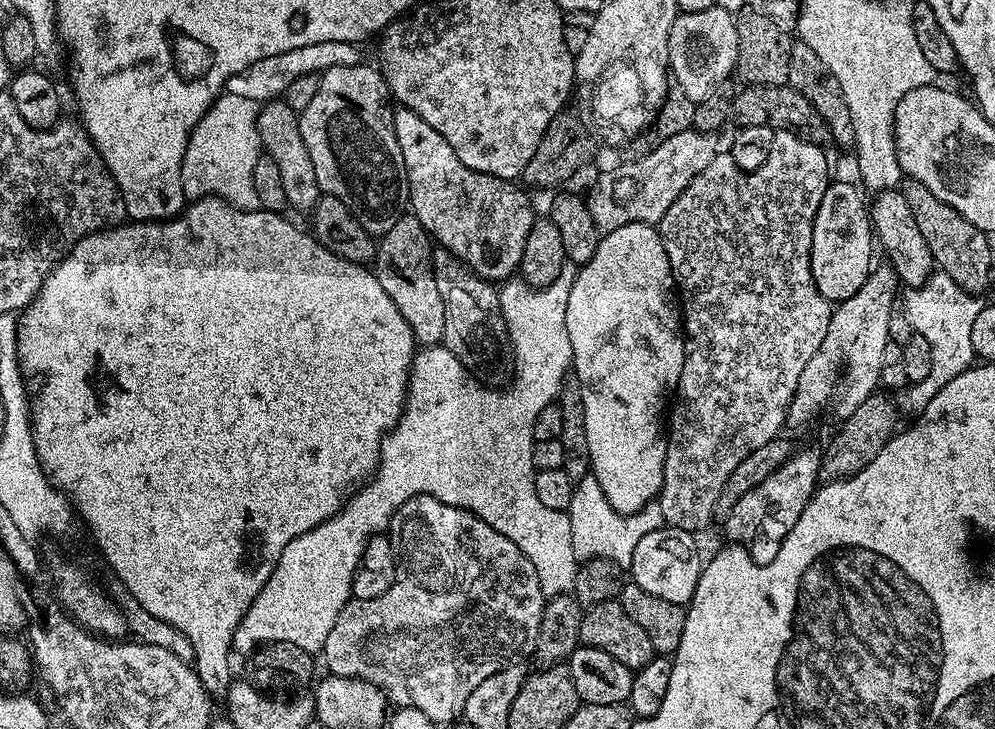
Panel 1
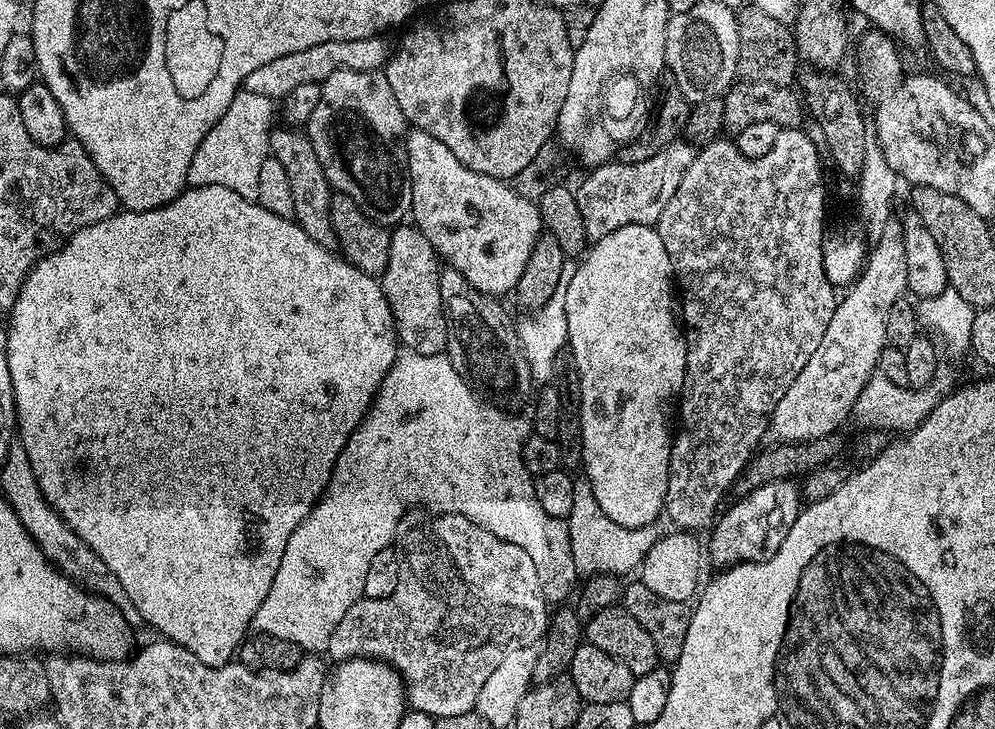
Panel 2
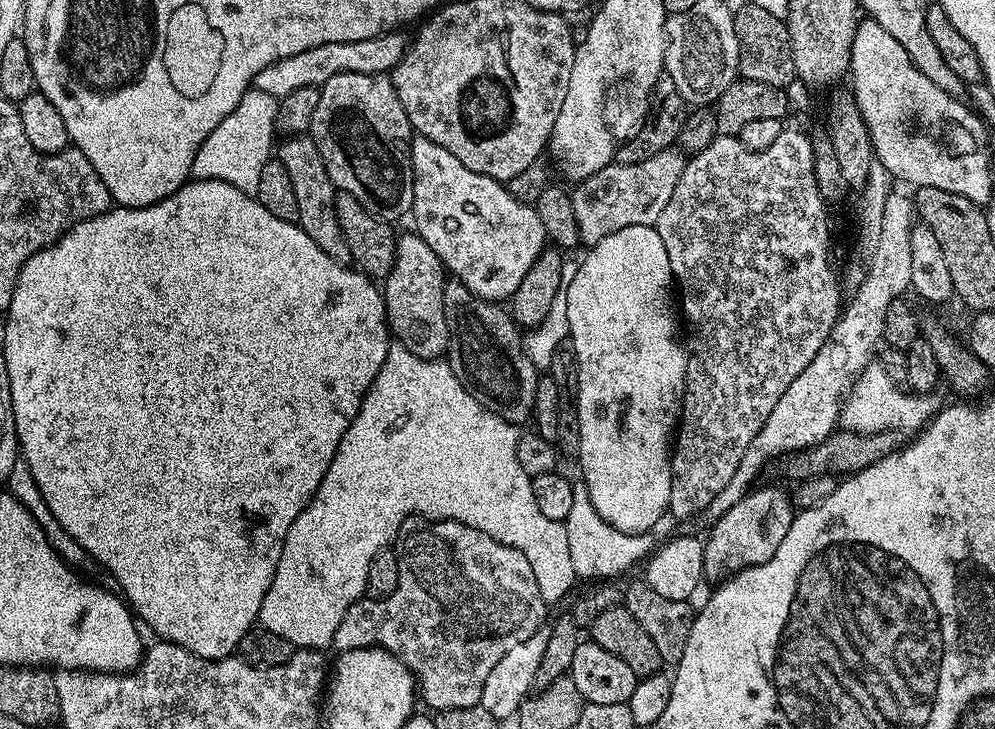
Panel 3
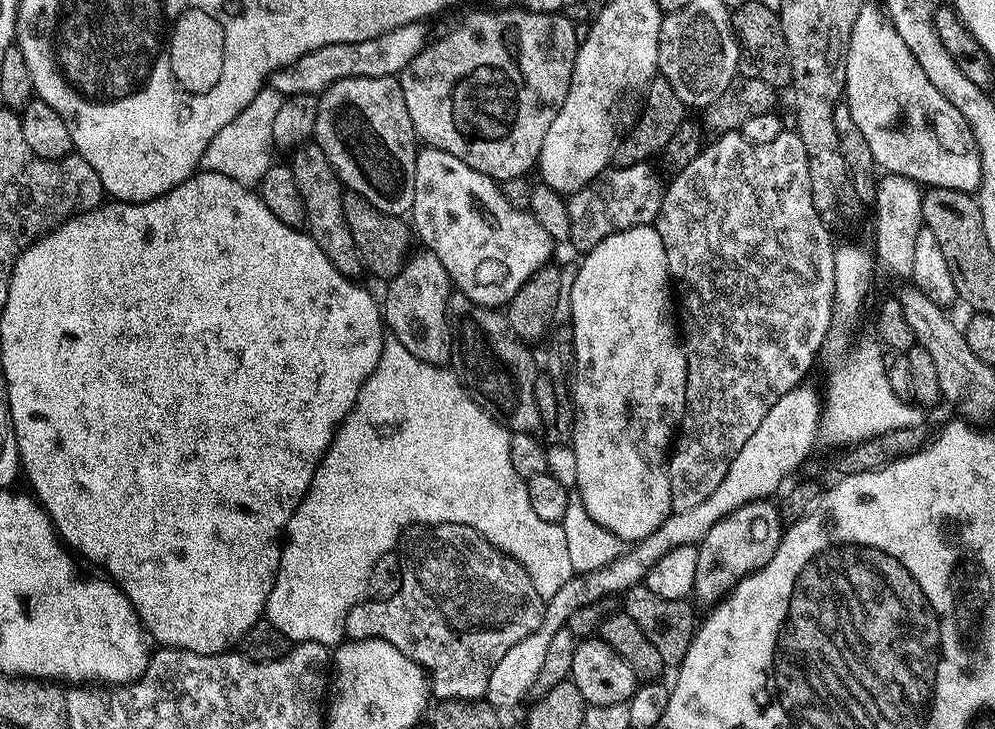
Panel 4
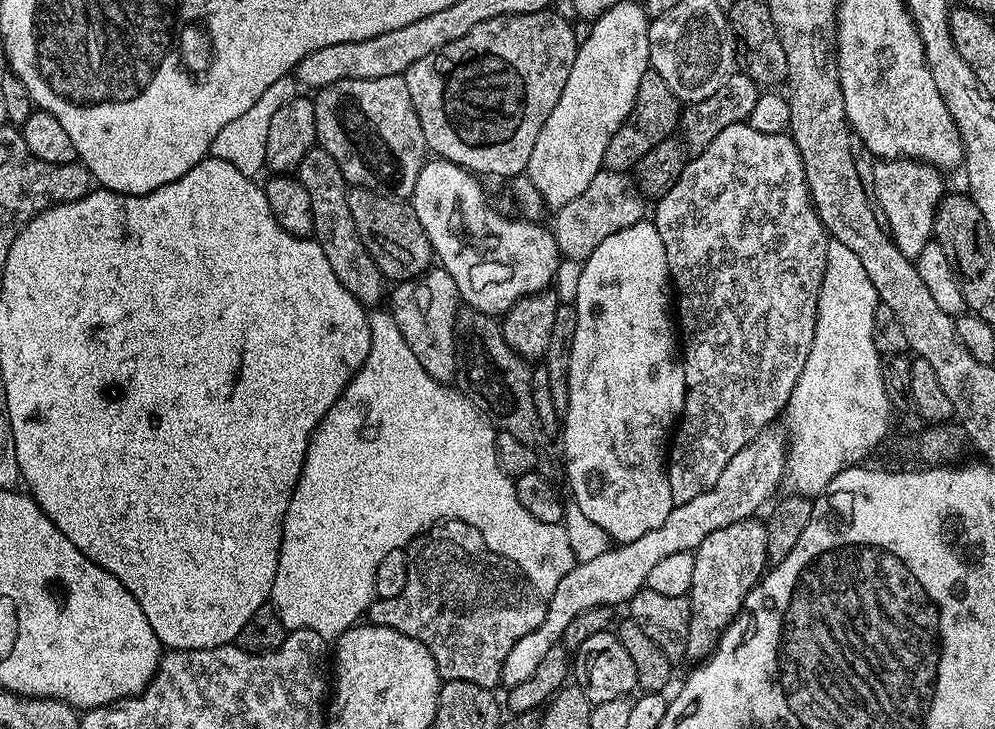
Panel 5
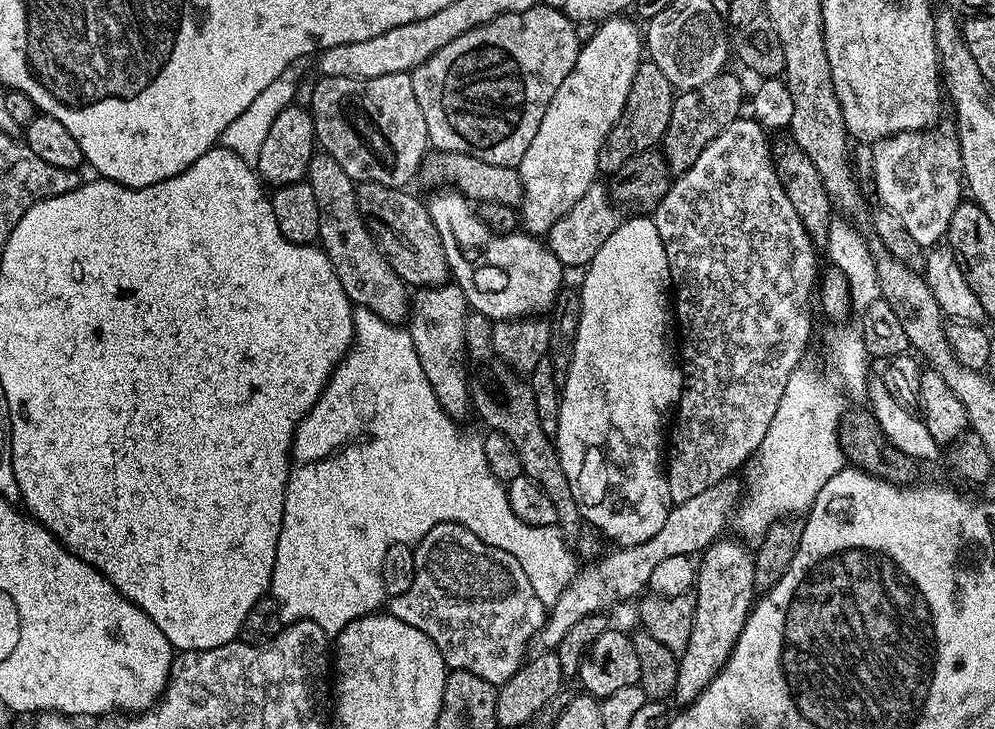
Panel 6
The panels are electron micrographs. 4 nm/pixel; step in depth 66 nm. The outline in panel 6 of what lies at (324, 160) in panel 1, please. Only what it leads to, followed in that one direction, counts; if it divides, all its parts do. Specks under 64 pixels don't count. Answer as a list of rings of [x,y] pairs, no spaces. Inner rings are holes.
[[[406,72],[398,74],[382,74],[378,78],[346,78],[345,76],[325,76],[317,79],[316,86],[311,89],[310,111],[317,145],[346,170],[346,174],[354,181],[365,184],[374,182],[391,188],[409,187],[411,180],[417,179],[420,164],[429,151],[426,118],[422,118],[422,110],[418,106],[418,98],[414,98],[414,82]]]

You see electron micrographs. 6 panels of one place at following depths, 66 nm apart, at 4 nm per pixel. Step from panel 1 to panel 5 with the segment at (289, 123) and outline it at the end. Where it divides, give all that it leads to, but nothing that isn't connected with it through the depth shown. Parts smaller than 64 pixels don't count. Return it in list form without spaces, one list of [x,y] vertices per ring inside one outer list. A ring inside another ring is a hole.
[[[314,146],[302,158],[298,169],[298,178],[306,186],[306,194],[310,194],[310,210],[314,210],[314,226],[312,227],[314,239],[322,246],[322,254],[330,258],[330,266],[334,274],[338,274],[338,282],[354,294],[360,303],[365,306],[376,306],[380,299],[385,299],[386,278],[378,270],[374,258],[360,241],[358,230],[354,226],[354,218],[348,209],[348,189],[350,187],[344,179],[342,170],[338,170],[338,162],[330,158],[325,148]]]

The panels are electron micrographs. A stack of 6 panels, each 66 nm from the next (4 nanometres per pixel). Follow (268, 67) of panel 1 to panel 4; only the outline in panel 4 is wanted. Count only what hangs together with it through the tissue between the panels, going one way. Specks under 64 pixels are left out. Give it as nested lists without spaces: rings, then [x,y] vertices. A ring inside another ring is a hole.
[[[427,23],[398,26],[398,30],[390,30],[386,34],[378,34],[378,38],[370,38],[366,42],[342,42],[334,46],[322,46],[318,50],[310,50],[310,54],[302,54],[298,62],[285,68],[279,68],[270,78],[271,87],[286,96],[315,96],[325,92],[334,82],[346,78],[382,78],[383,76],[399,77],[400,72],[417,54],[430,43]]]

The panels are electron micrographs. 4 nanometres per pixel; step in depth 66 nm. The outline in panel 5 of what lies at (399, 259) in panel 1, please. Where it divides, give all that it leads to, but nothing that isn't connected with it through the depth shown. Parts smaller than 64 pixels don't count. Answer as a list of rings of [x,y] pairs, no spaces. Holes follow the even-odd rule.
[[[433,266],[415,280],[401,280],[391,289],[390,311],[406,346],[410,346],[414,358],[422,362],[422,370],[430,378],[441,382],[457,379],[456,371],[456,313],[461,307],[460,291],[456,289],[454,278],[445,268]]]

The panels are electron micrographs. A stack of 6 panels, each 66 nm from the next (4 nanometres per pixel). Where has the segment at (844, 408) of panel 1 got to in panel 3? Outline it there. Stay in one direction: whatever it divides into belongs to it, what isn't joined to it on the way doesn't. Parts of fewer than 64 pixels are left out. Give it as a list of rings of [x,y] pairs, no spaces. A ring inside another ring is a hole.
[[[893,187],[886,198],[878,250],[874,250],[874,258],[867,265],[863,283],[855,289],[854,300],[849,306],[847,303],[841,311],[832,327],[831,337],[825,340],[818,354],[814,354],[810,366],[806,366],[806,370],[802,370],[802,374],[798,374],[798,378],[790,382],[786,394],[778,398],[774,410],[770,410],[770,418],[766,418],[754,442],[748,447],[746,454],[742,454],[742,462],[738,462],[734,476],[730,478],[730,482],[726,482],[726,488],[708,503],[706,512],[707,515],[710,514],[709,517],[726,514],[730,506],[747,496],[757,483],[756,475],[763,470],[767,460],[772,460],[775,456],[787,458],[805,448],[821,444],[837,427],[842,395],[849,382],[873,359],[872,347],[881,343],[886,310],[890,310],[890,302],[901,299],[905,295],[904,291],[907,293],[912,287],[912,225],[917,219],[918,209],[913,193],[900,188]]]

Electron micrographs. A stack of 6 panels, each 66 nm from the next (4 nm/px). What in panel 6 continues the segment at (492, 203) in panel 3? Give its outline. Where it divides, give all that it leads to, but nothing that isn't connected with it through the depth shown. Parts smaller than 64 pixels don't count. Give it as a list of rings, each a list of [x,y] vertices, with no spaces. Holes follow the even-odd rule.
[[[444,190],[436,195],[440,194],[427,201],[428,213],[438,230],[438,238],[442,238],[451,279],[466,294],[469,309],[481,312],[493,322],[547,313],[564,282],[564,265],[554,258],[547,243],[523,230],[494,234],[480,221],[465,196],[455,190]]]

